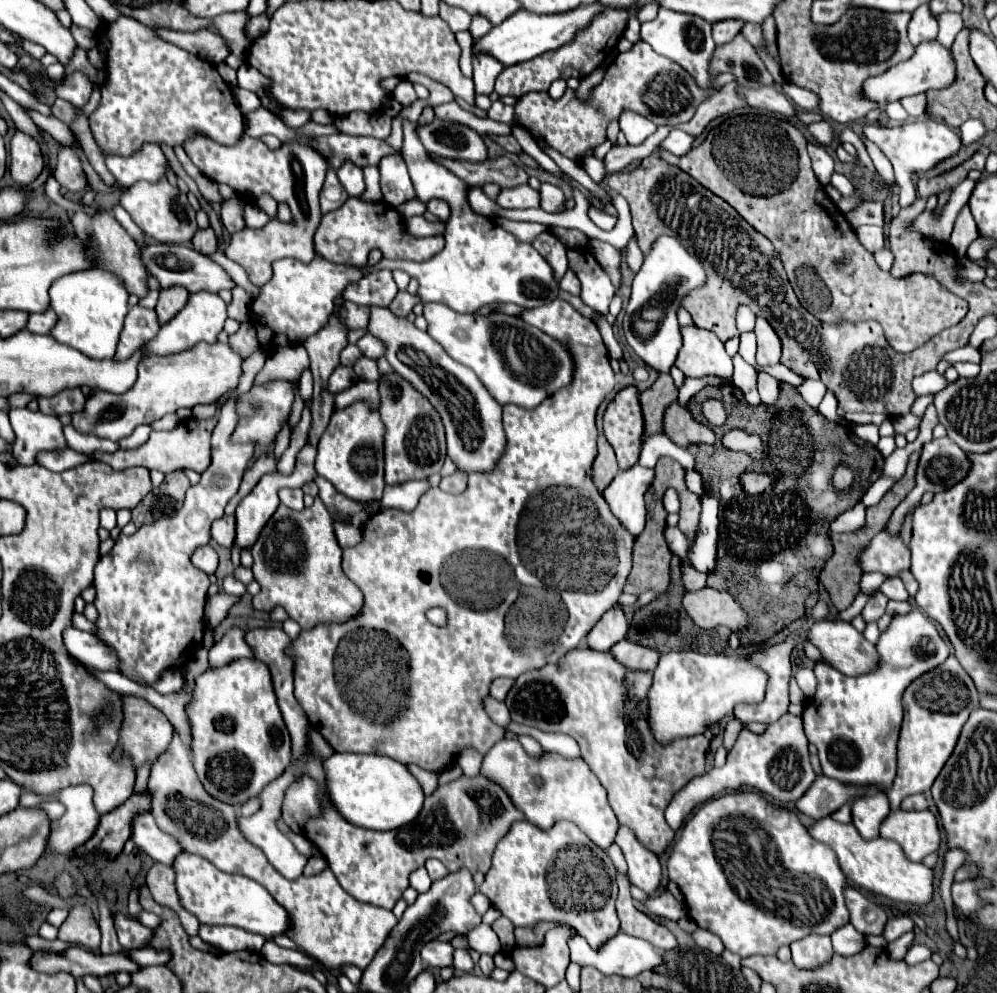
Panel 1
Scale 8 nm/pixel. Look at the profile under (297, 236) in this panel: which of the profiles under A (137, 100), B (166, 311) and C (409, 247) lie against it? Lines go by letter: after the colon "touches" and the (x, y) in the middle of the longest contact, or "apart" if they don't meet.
A: touches (211, 139)
B: apart
C: touches (314, 235)

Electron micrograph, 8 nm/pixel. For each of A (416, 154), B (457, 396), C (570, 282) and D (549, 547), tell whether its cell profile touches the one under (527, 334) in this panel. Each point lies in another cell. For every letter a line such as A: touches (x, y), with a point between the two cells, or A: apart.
A: touches (450, 308)
B: touches (465, 365)
C: apart
D: touches (569, 355)

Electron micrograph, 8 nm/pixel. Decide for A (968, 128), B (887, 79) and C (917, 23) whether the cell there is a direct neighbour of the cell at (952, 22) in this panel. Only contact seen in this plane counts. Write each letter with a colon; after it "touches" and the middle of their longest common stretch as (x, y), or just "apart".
A: apart
B: touches (942, 44)
C: touches (937, 27)

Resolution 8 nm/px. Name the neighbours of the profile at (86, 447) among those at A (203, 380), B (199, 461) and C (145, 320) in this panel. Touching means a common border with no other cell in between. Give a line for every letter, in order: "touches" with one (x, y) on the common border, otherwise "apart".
A: touches (92, 435)
B: touches (105, 451)
C: apart

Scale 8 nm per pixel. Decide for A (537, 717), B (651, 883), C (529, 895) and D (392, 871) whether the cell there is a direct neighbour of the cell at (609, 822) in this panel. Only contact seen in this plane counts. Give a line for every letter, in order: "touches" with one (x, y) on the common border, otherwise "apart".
A: touches (602, 786)
B: touches (616, 833)
C: touches (576, 826)
D: touches (506, 794)

